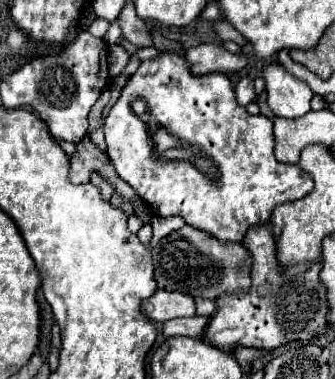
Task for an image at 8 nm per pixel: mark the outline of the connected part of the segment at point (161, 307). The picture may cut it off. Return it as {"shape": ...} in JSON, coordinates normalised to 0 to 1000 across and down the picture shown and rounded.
{"shape":[[[463,768],[451,789],[433,789],[421,805],[421,826],[445,836],[457,852],[487,852],[522,836],[576,836],[582,799],[576,784],[534,768]]]}

